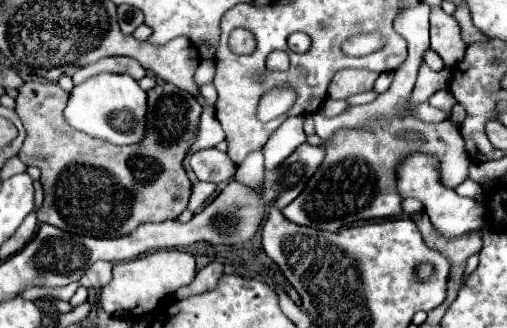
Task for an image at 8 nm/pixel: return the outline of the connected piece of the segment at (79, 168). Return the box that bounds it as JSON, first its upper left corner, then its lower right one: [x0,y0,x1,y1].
[17,81,203,237]

